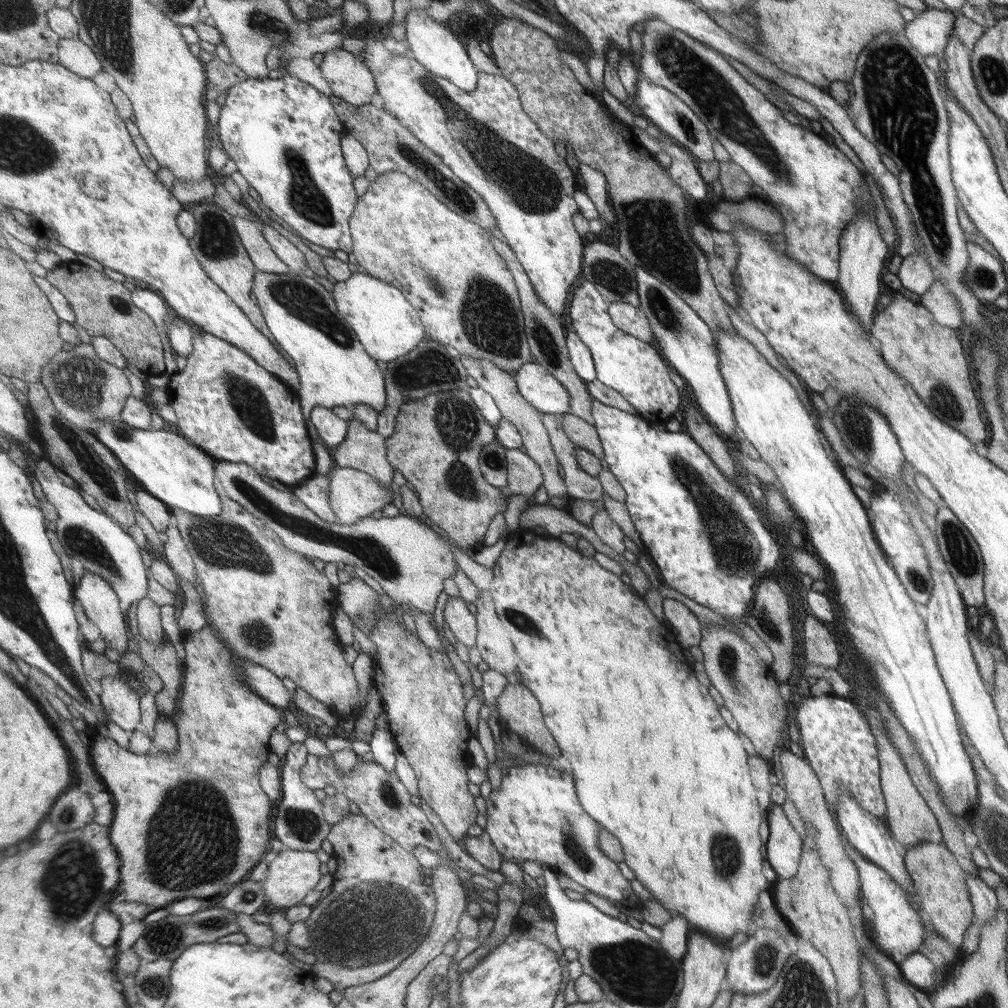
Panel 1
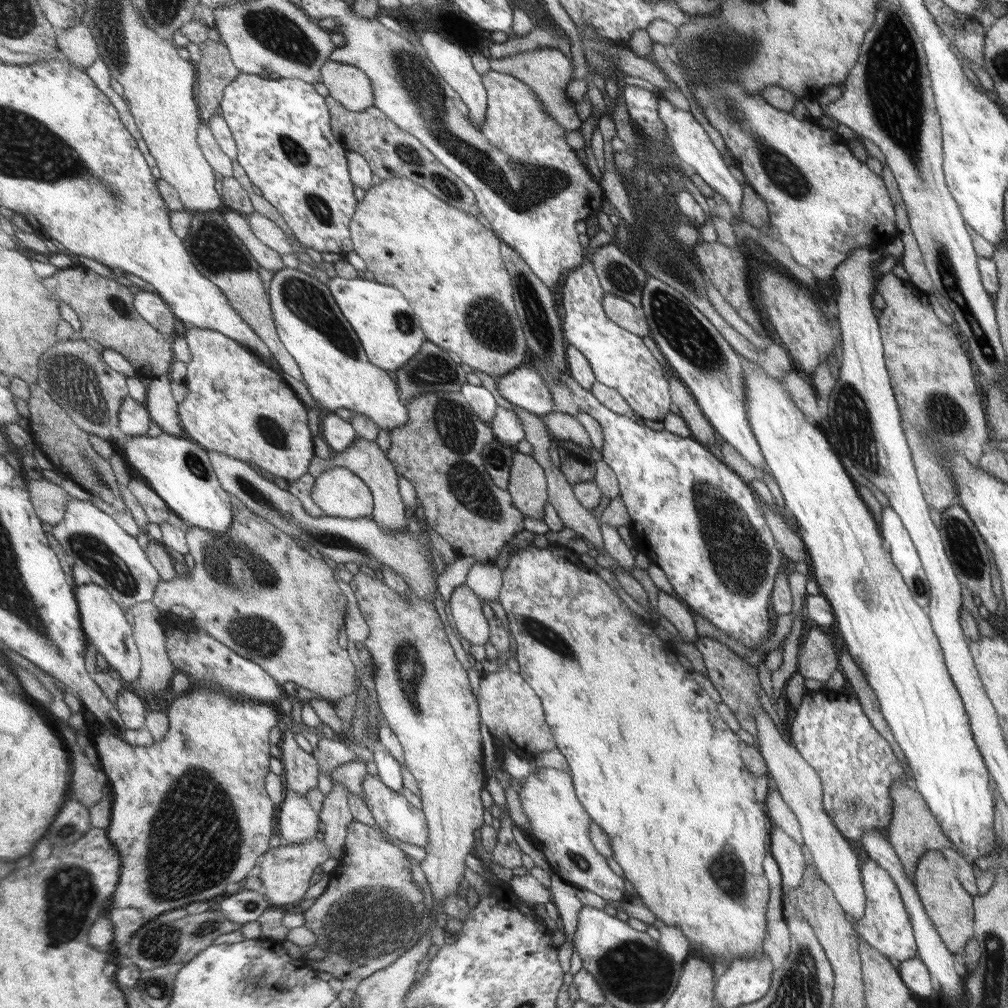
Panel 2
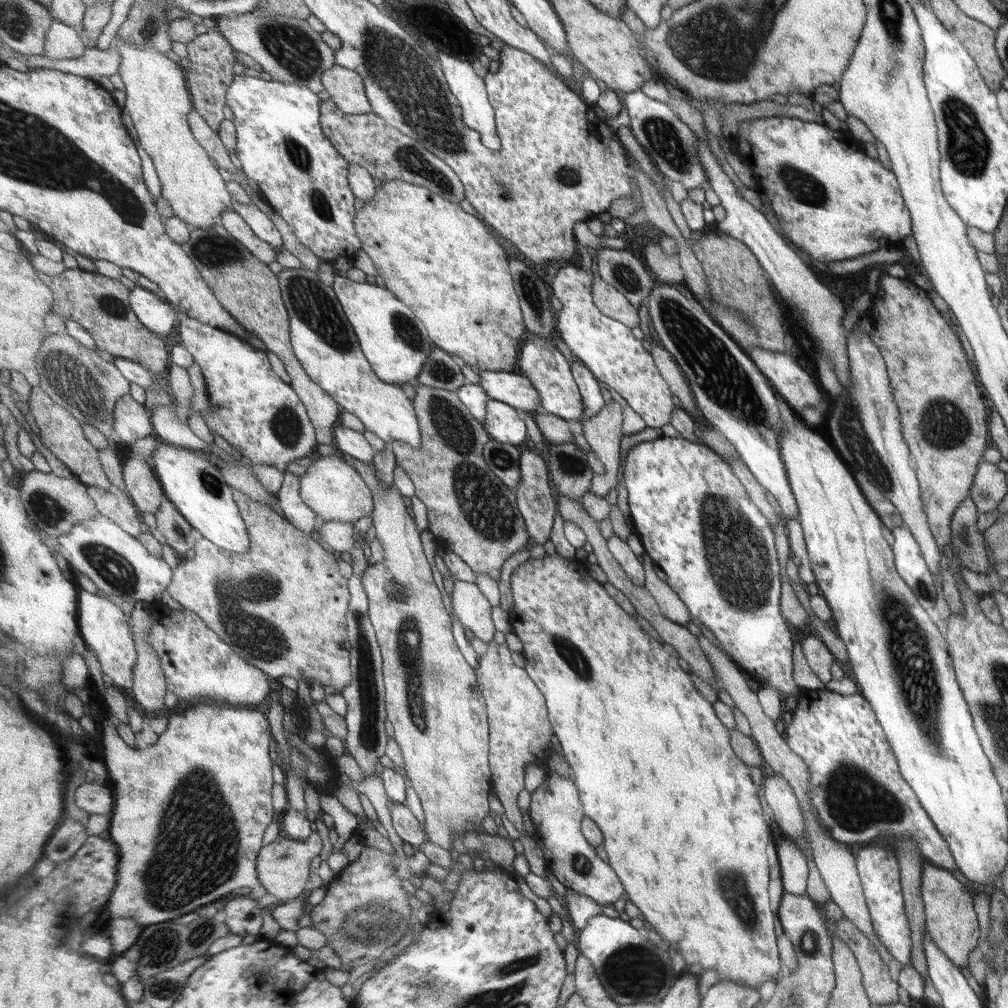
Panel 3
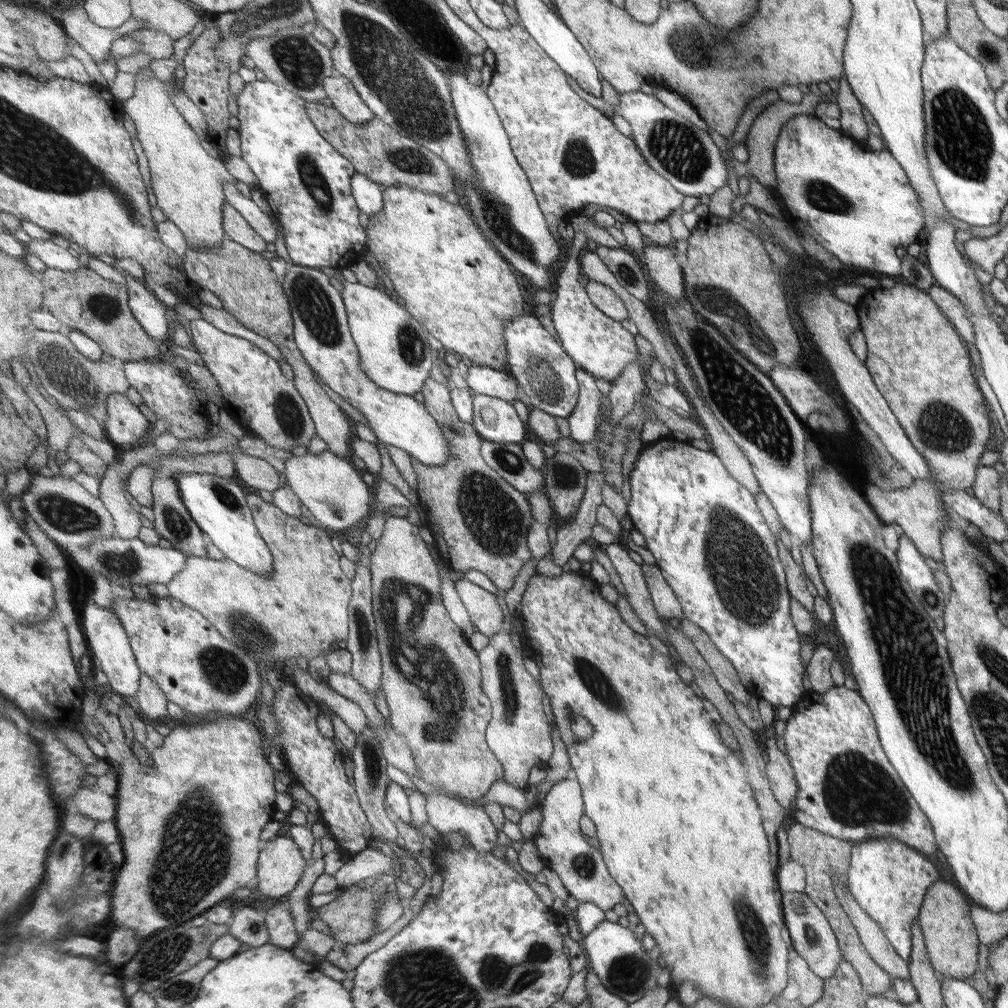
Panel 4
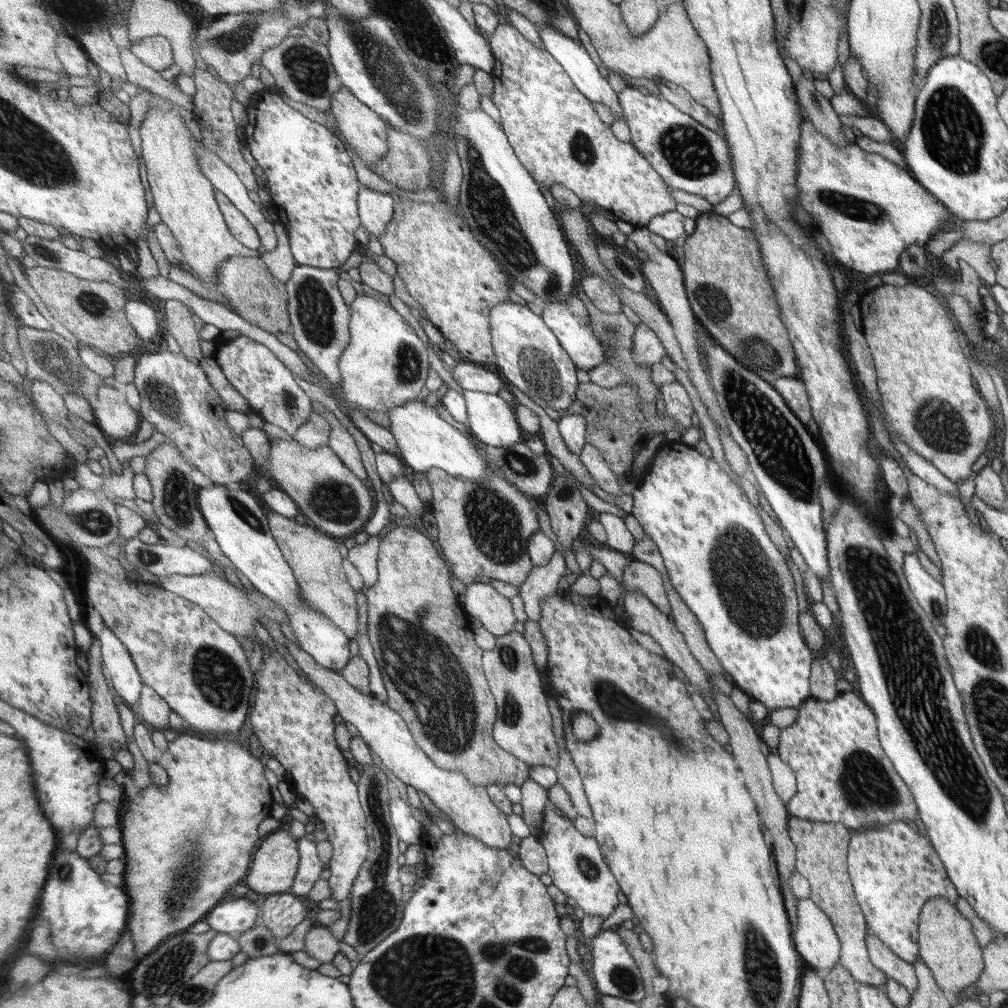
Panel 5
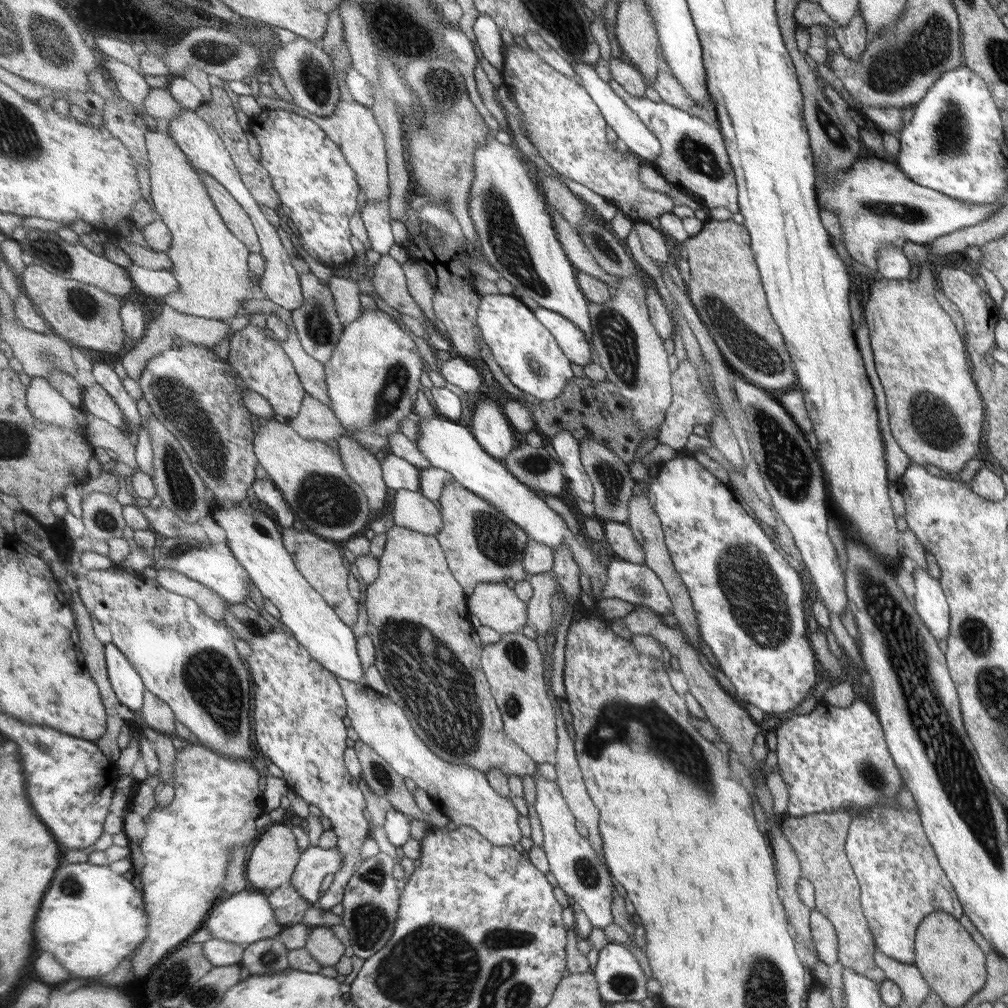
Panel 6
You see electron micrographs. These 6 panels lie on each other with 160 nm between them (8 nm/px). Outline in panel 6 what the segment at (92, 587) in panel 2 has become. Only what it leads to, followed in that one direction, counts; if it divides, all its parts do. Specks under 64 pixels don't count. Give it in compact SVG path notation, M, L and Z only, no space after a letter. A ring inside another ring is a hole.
M112 641L106 644L106 661L110 681L120 702L131 711L142 711L148 688L127 655Z

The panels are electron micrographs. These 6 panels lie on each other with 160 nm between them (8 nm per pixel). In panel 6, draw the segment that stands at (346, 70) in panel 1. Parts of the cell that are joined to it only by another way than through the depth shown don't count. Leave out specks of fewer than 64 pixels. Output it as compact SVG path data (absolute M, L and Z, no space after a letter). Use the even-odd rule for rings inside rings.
M260 92L254 97L254 100L259 108L262 110L289 110L289 112L295 112L303 116L303 118L309 118L313 120L325 133L337 143L345 154L347 162L351 164L351 168L355 170L355 173L359 176L359 182L361 191L364 192L366 200L382 201L389 199L390 196L390 164L387 153L386 137L382 132L382 128L378 124L378 120L375 118L373 109L359 104L359 102L345 102L341 100L337 104L337 110L331 116L317 116L316 114L309 113L305 109L301 109L299 106L293 103L287 103L282 99L276 97L267 98Z

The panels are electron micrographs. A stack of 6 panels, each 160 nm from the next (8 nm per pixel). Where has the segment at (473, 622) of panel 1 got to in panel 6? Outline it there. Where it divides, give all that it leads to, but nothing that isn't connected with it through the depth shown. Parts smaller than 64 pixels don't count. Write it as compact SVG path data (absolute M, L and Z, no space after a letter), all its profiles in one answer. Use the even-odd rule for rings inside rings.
M482 583L477 586L474 594L468 598L470 615L477 616L483 625L503 634L519 633L528 624L528 604L519 598L515 588L503 583Z

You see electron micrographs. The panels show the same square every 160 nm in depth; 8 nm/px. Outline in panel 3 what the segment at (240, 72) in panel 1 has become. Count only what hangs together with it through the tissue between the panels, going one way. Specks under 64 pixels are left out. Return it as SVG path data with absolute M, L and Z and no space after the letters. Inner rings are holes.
M218 28L210 29L187 44L191 68L187 71L187 80L194 101L194 110L203 116L212 130L218 132L221 122L225 120L223 108L228 105L228 91L236 79L236 53L231 43Z

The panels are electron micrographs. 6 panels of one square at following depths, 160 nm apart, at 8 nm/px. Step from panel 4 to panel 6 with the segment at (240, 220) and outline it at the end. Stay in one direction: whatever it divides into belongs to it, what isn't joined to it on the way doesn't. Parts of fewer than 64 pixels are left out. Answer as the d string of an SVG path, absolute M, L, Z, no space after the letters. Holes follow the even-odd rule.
M197 169L199 176L206 182L211 198L215 206L222 214L226 225L231 233L247 246L250 252L262 252L262 245L255 228L254 222L248 212L239 204L239 201L223 186L219 180L213 178L211 174Z

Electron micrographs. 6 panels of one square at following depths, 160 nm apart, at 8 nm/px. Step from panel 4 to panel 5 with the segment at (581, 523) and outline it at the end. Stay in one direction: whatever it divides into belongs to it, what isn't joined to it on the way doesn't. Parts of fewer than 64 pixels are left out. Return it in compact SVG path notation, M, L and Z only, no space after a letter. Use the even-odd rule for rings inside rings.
M557 551L545 566L535 567L523 587L520 597L524 601L529 619L541 619L541 604L553 598L559 590L559 580L567 574L567 564L563 553Z

